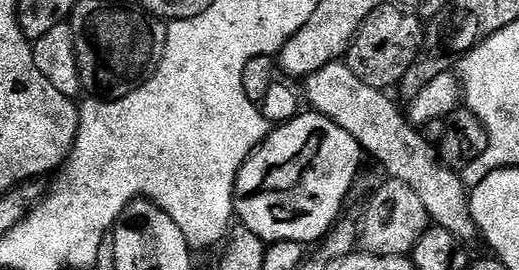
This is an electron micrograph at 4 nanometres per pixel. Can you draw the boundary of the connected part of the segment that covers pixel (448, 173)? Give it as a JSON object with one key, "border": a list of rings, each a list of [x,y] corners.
{"border":[[[342,61],[329,63],[324,65],[324,69],[307,75],[304,86],[305,102],[307,99],[317,114],[328,117],[340,125],[340,129],[347,131],[367,156],[375,155],[389,178],[404,181],[406,187],[411,187],[416,197],[424,201],[424,209],[428,209],[431,220],[437,226],[451,231],[459,241],[475,238],[468,191],[461,178],[443,165],[435,148],[419,130],[407,125],[403,112],[402,115],[398,112],[397,105],[389,99],[386,91],[364,85],[364,81],[360,81],[360,77],[356,77],[356,73],[352,73],[352,69],[348,69]]]}

